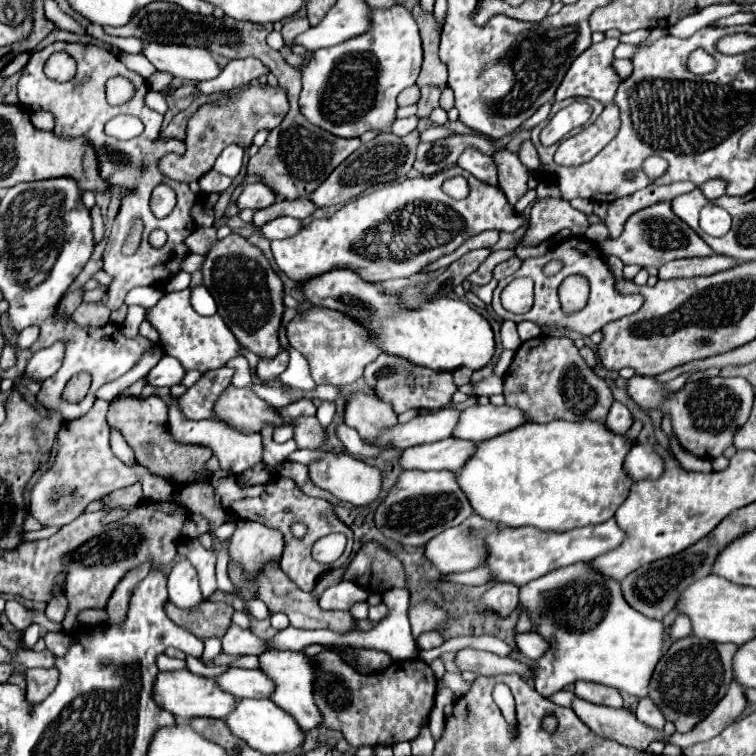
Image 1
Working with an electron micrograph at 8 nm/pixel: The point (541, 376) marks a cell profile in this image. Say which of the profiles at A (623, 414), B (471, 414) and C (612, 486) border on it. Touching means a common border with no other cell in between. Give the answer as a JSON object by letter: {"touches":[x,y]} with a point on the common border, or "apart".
{"A":{"touches":[609,411]},"B":{"touches":[518,409]},"C":{"touches":[565,420]}}

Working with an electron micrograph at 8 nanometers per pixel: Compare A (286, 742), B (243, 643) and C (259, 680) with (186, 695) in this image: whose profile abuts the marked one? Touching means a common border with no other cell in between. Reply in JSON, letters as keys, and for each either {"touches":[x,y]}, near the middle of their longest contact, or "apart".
{"A":{"touches":[231,710]},"B":"apart","C":{"touches":[223,690]}}

